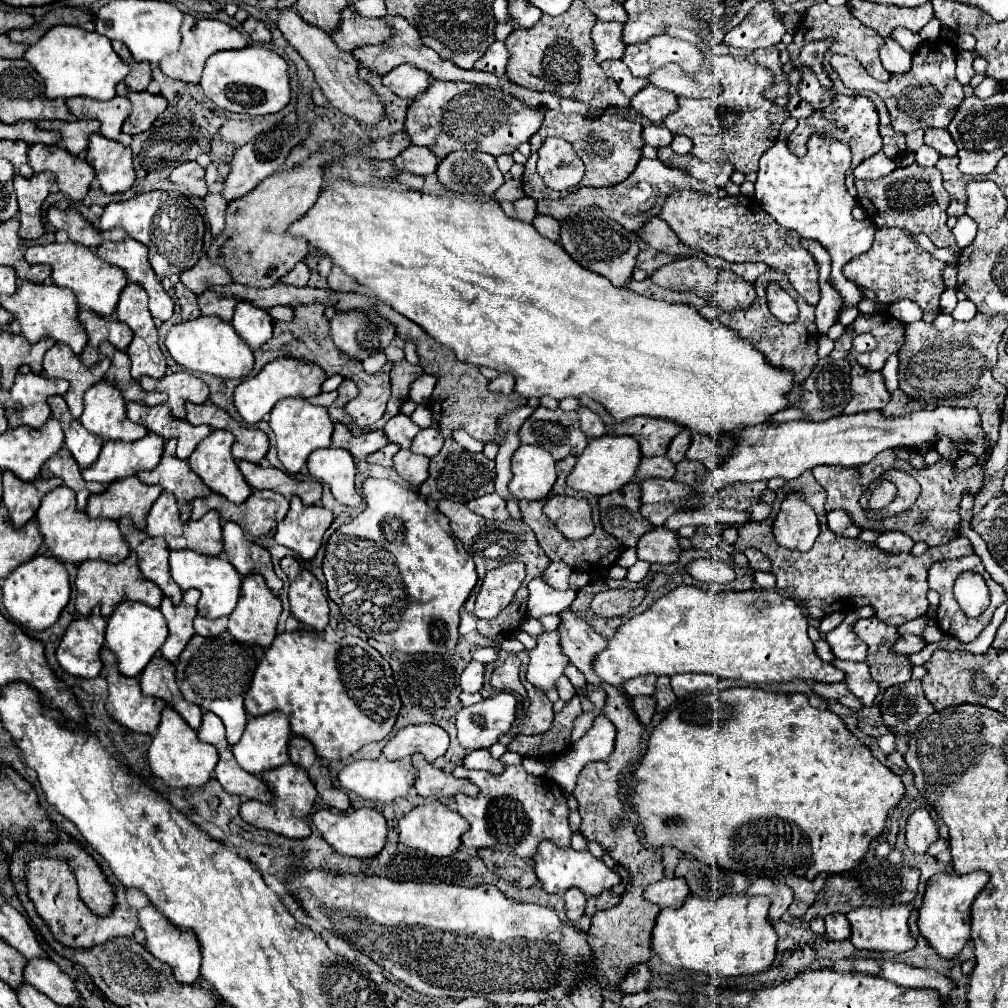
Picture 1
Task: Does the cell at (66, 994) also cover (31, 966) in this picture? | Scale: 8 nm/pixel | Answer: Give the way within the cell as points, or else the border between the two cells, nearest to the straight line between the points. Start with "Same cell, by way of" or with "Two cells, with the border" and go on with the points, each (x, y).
Same cell, by way of (31, 973)

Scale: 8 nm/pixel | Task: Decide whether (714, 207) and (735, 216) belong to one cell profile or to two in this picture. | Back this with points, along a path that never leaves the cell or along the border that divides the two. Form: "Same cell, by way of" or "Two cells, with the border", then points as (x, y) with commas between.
Same cell, by way of (722, 218)

